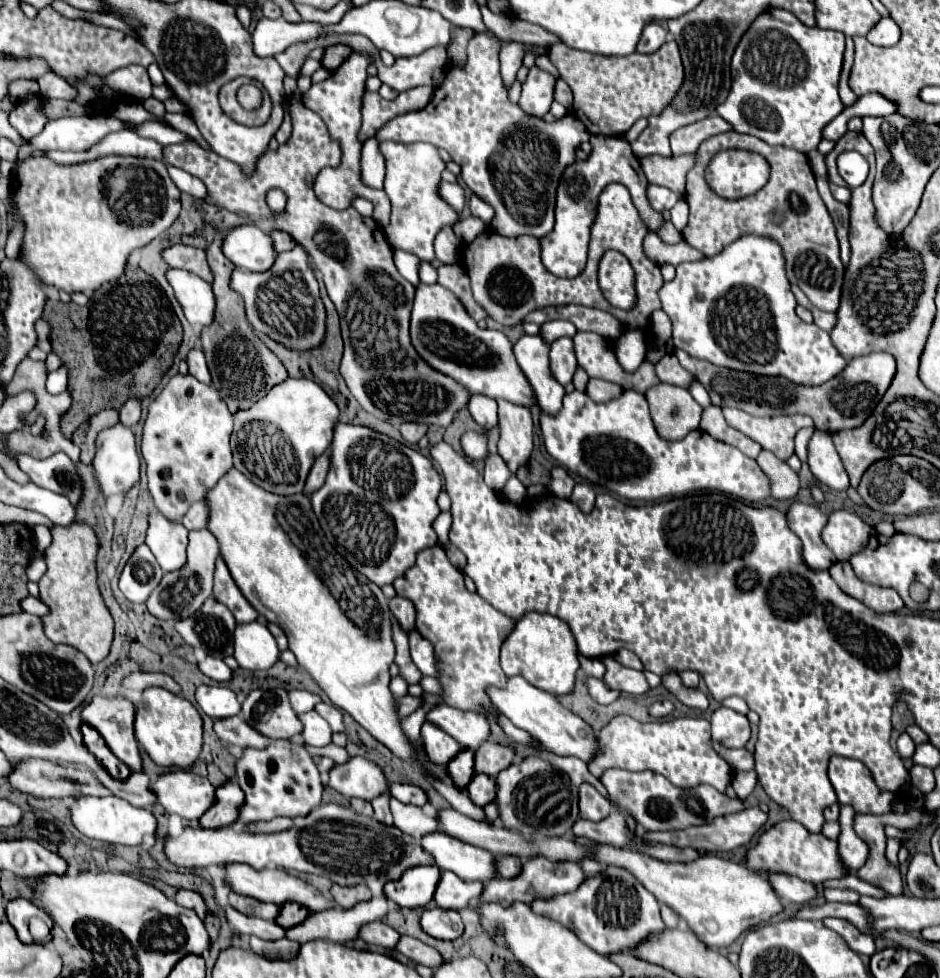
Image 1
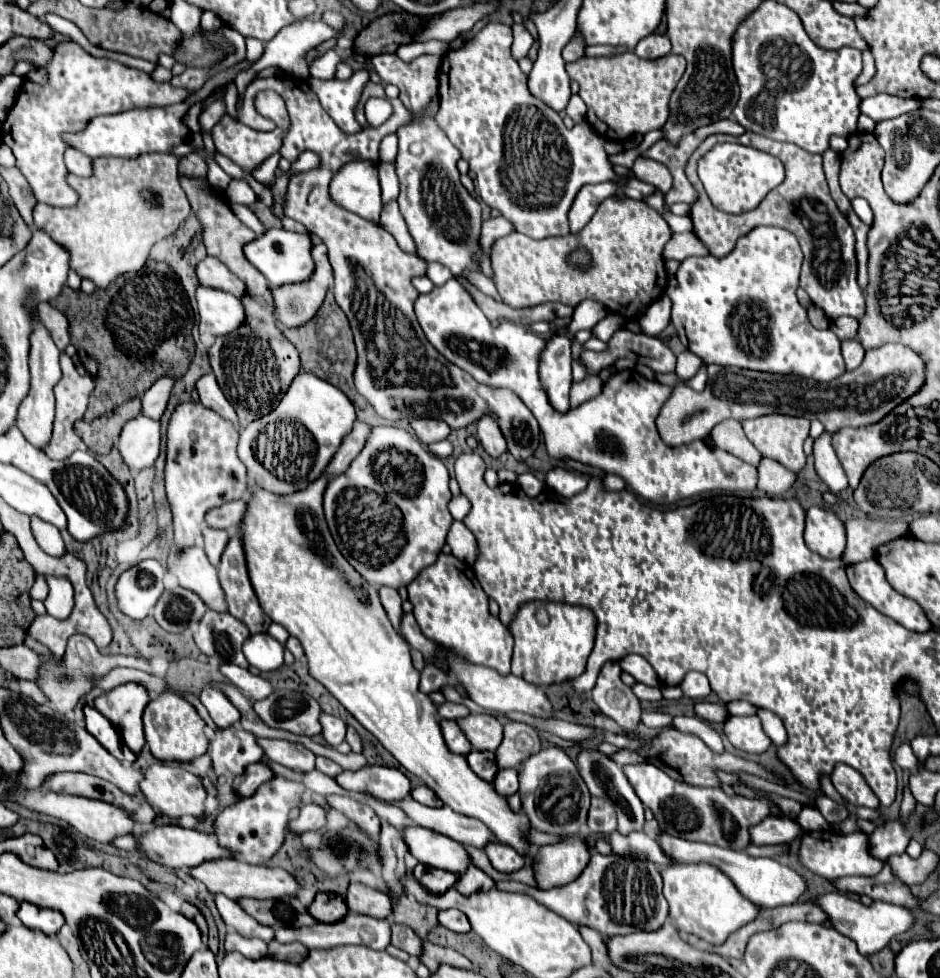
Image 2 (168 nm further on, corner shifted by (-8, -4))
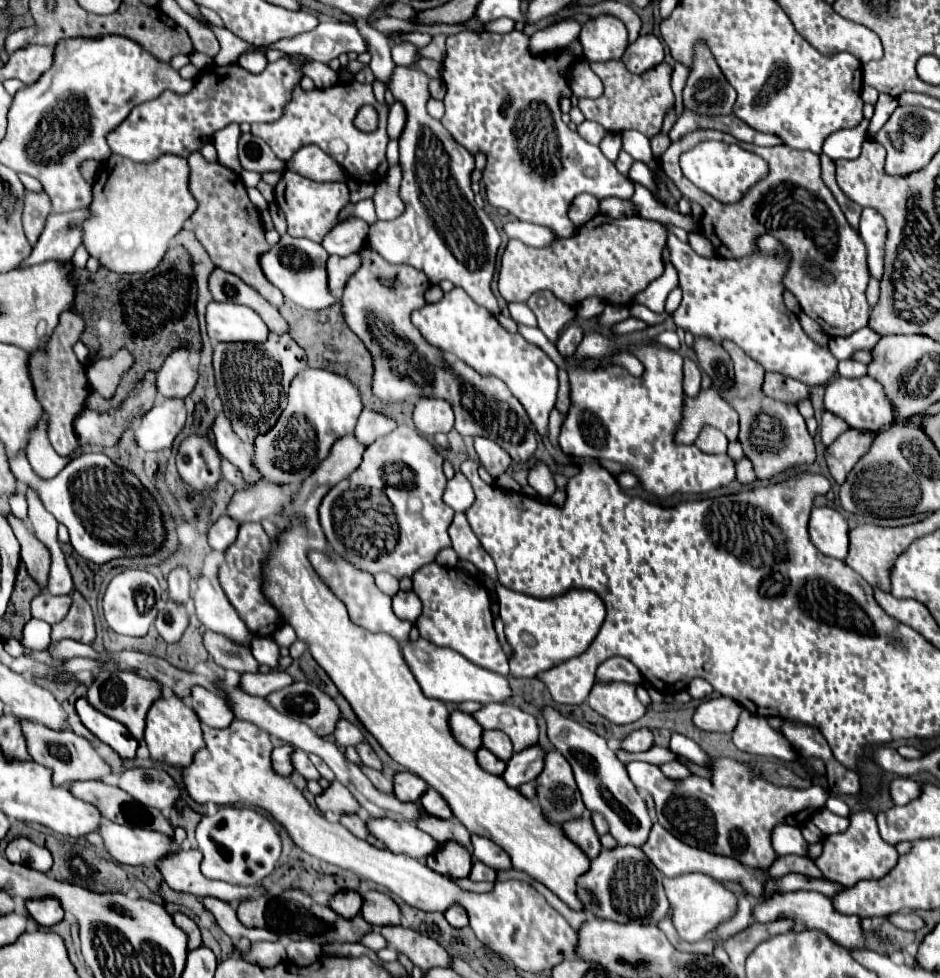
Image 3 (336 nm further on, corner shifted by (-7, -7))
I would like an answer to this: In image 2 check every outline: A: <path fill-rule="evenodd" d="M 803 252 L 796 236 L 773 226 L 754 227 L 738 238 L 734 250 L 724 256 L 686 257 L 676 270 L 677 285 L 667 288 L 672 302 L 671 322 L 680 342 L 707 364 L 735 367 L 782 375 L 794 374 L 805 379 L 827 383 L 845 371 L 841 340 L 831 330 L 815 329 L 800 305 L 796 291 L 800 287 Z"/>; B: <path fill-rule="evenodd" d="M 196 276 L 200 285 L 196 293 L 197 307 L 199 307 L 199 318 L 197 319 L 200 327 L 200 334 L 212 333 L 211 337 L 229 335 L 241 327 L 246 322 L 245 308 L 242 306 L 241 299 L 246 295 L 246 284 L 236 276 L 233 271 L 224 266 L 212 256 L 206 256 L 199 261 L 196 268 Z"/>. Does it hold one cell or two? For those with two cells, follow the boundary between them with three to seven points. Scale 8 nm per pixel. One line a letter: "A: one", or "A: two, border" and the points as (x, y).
A: one
B: two, border (200, 284), (224, 290), (240, 300)

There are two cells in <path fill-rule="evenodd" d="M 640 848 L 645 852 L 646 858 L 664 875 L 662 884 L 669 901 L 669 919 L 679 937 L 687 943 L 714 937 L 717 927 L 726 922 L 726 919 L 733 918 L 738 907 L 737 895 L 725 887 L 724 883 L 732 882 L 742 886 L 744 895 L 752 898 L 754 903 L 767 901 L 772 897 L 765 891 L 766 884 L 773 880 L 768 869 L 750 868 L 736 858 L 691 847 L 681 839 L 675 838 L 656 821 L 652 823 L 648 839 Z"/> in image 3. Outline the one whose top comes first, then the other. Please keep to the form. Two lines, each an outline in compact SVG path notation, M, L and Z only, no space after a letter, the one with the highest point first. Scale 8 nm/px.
M656 821L652 823L648 839L640 848L645 852L646 858L653 862L653 865L661 871L664 877L676 878L676 876L683 874L700 872L700 874L707 874L710 878L721 883L737 883L739 886L742 886L744 895L752 898L754 903L767 901L768 898L772 897L772 895L768 895L765 891L766 884L773 880L773 877L769 875L768 869L750 868L745 866L745 864L741 864L736 858L725 857L724 855L708 852L701 848L691 847L686 842L682 842L681 839L675 838L673 834L665 830L664 826L661 826L661 823Z
M700 872L687 873L676 878L664 877L662 879L664 891L669 901L669 919L679 937L687 943L696 943L716 935L717 927L726 919L733 918L737 911L737 895L707 874Z

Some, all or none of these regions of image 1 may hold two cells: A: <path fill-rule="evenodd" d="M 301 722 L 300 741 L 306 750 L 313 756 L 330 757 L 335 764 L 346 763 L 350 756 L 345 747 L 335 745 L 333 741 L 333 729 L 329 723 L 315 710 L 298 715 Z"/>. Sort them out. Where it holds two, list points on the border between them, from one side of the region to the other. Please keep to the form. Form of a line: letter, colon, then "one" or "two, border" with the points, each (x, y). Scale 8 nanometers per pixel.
A: two, border (331, 742), (323, 746), (304, 744)

